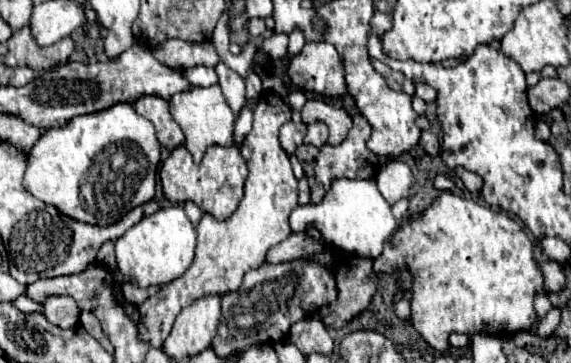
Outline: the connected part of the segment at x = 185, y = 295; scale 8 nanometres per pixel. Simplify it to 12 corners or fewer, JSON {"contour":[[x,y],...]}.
{"contour":[[258,100],[236,212],[204,214],[182,278],[140,306],[164,344],[184,306],[238,290],[290,236],[298,180],[278,140],[290,106]]}

